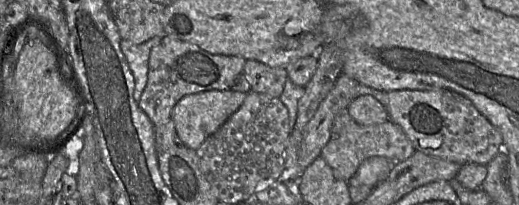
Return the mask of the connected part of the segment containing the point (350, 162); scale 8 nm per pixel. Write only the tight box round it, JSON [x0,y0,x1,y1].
[321,108,416,181]

